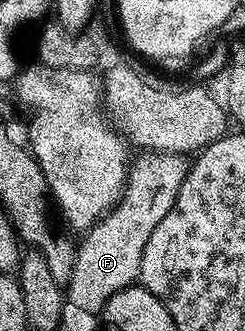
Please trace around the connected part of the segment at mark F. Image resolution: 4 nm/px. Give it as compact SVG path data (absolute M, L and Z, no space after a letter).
M146 151L130 163L120 202L94 228L84 233L82 240L85 241L77 244L77 261L67 285L70 309L100 314L107 301L119 294L119 290L132 288L138 283L147 238L151 238L155 226L163 222L167 210L175 206L179 186L183 186L189 166L190 161L175 152Z

